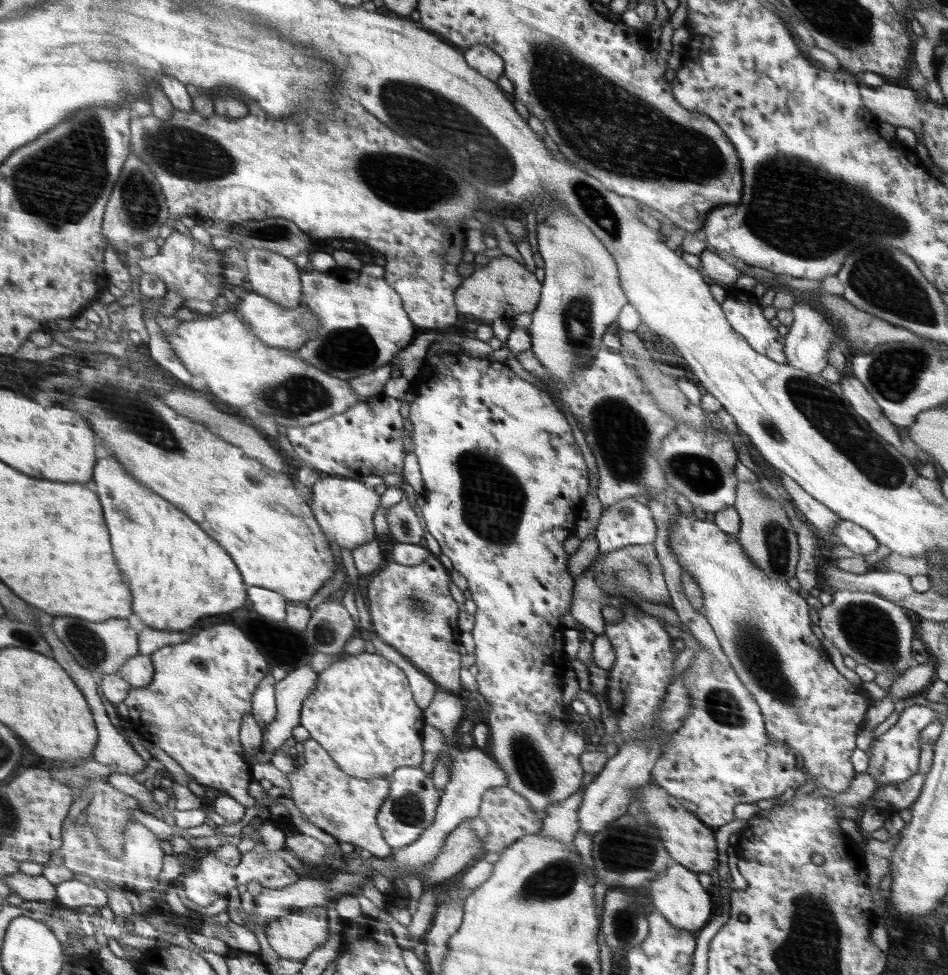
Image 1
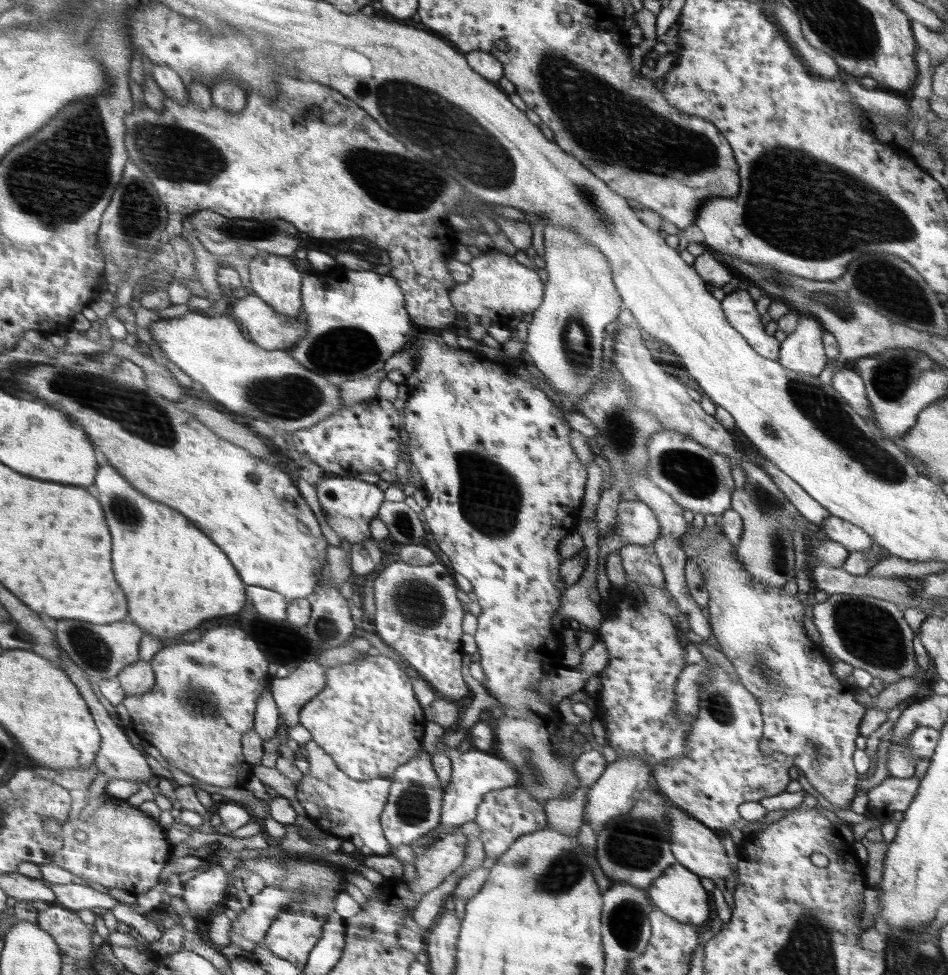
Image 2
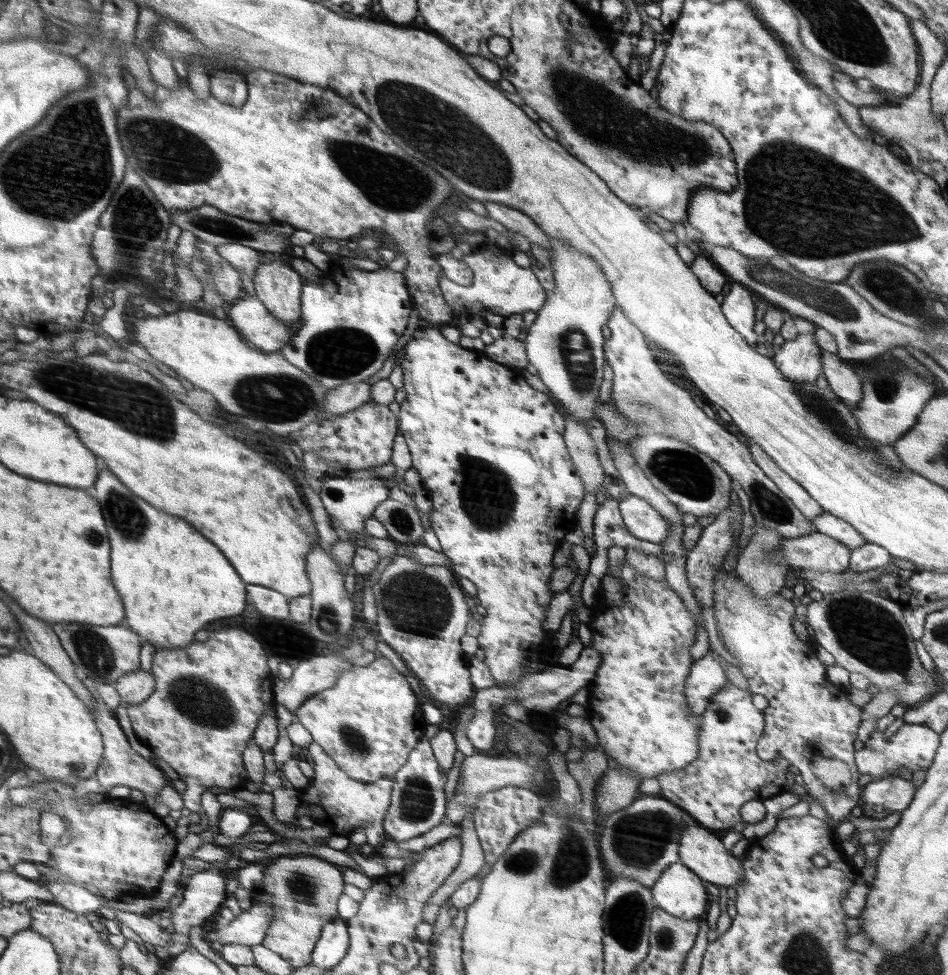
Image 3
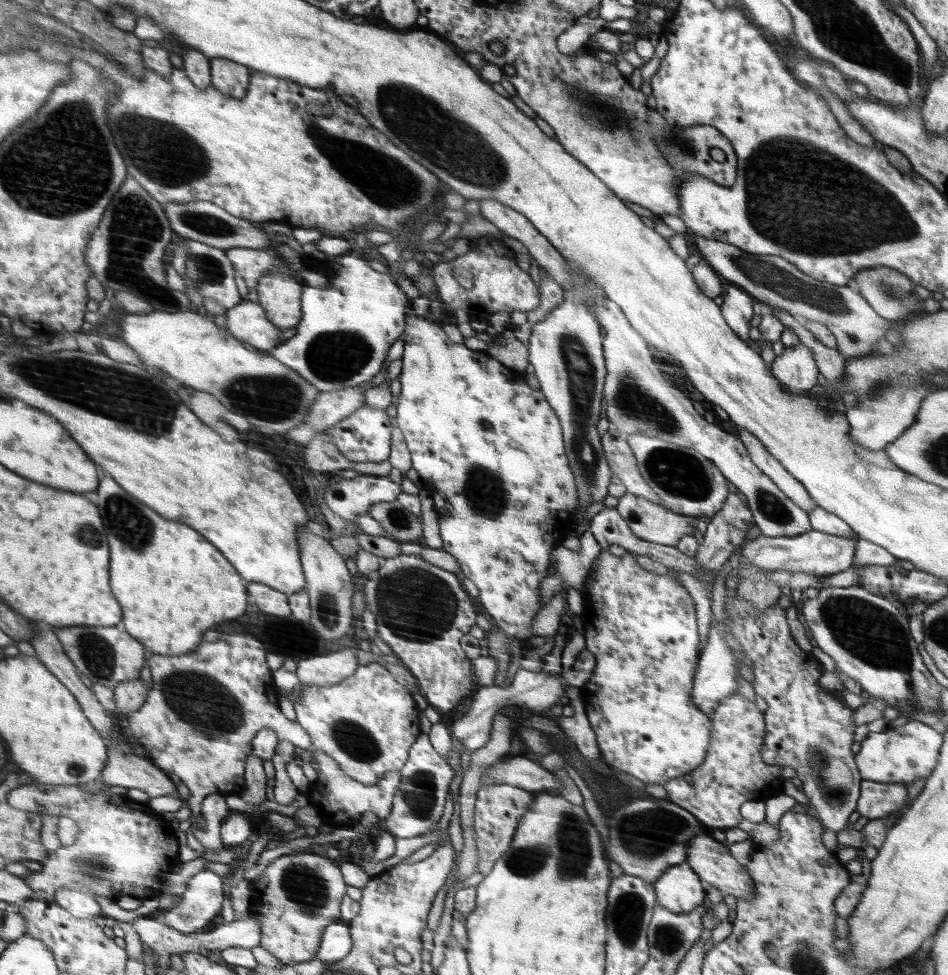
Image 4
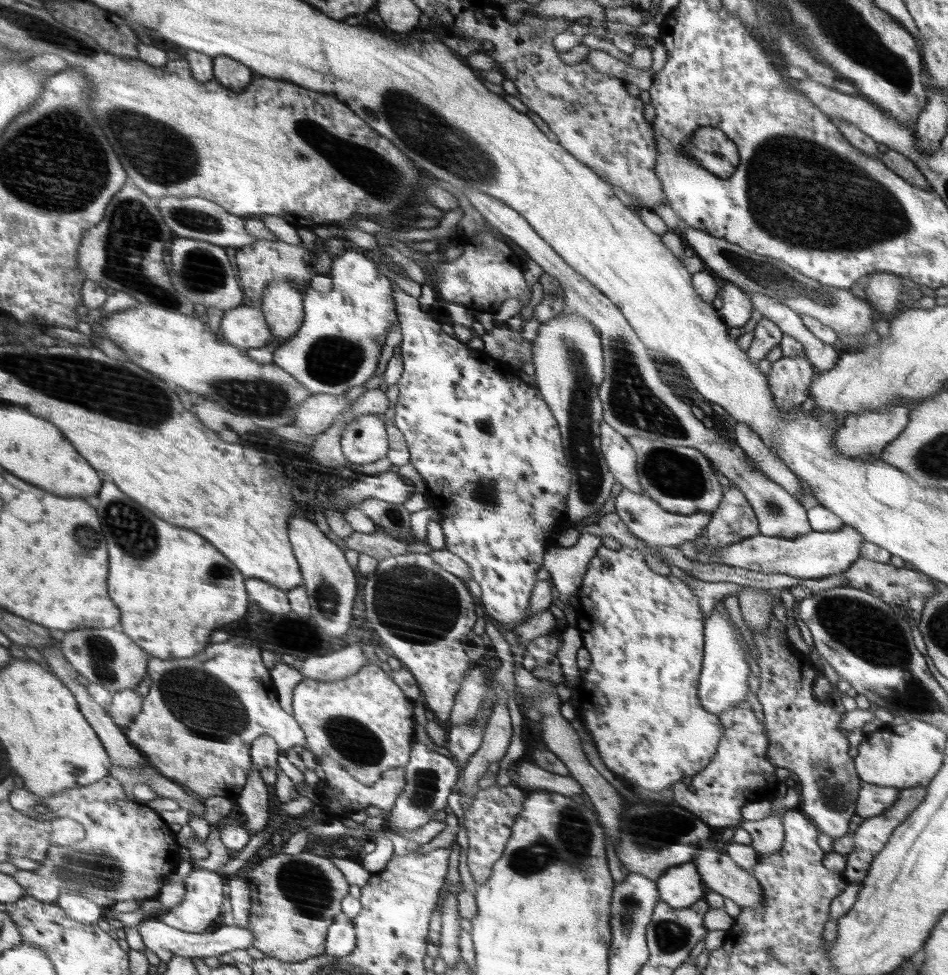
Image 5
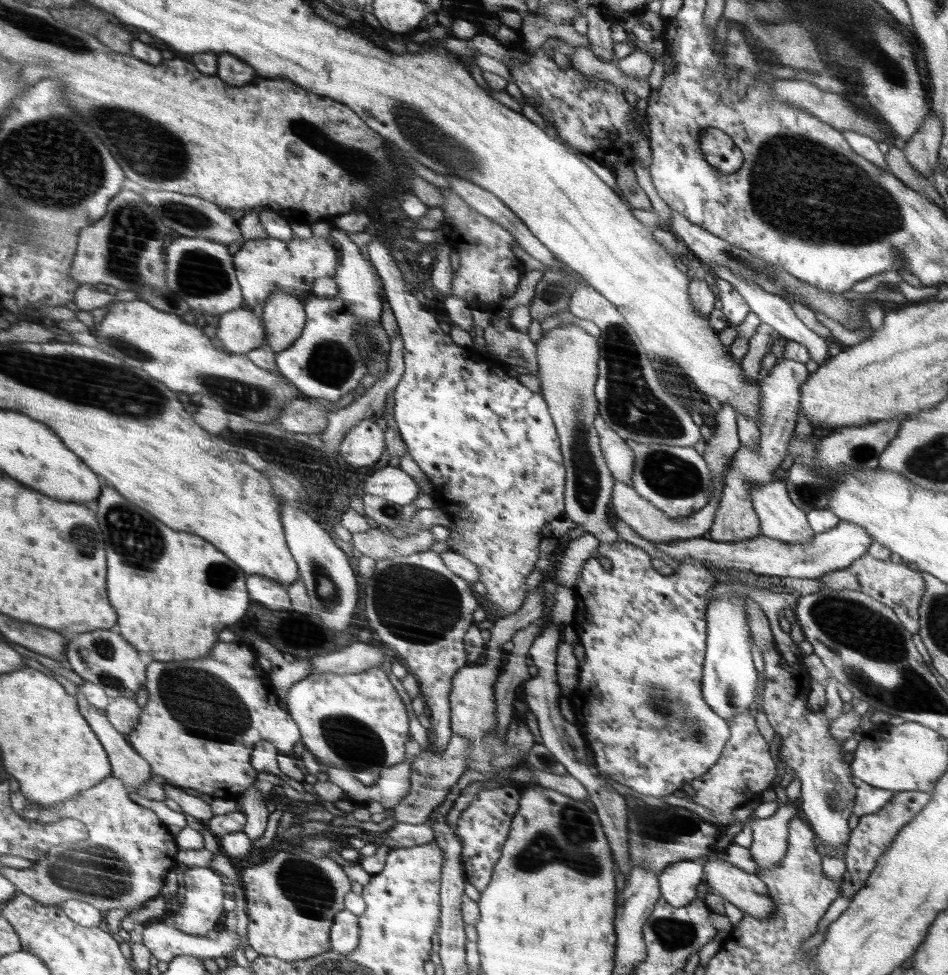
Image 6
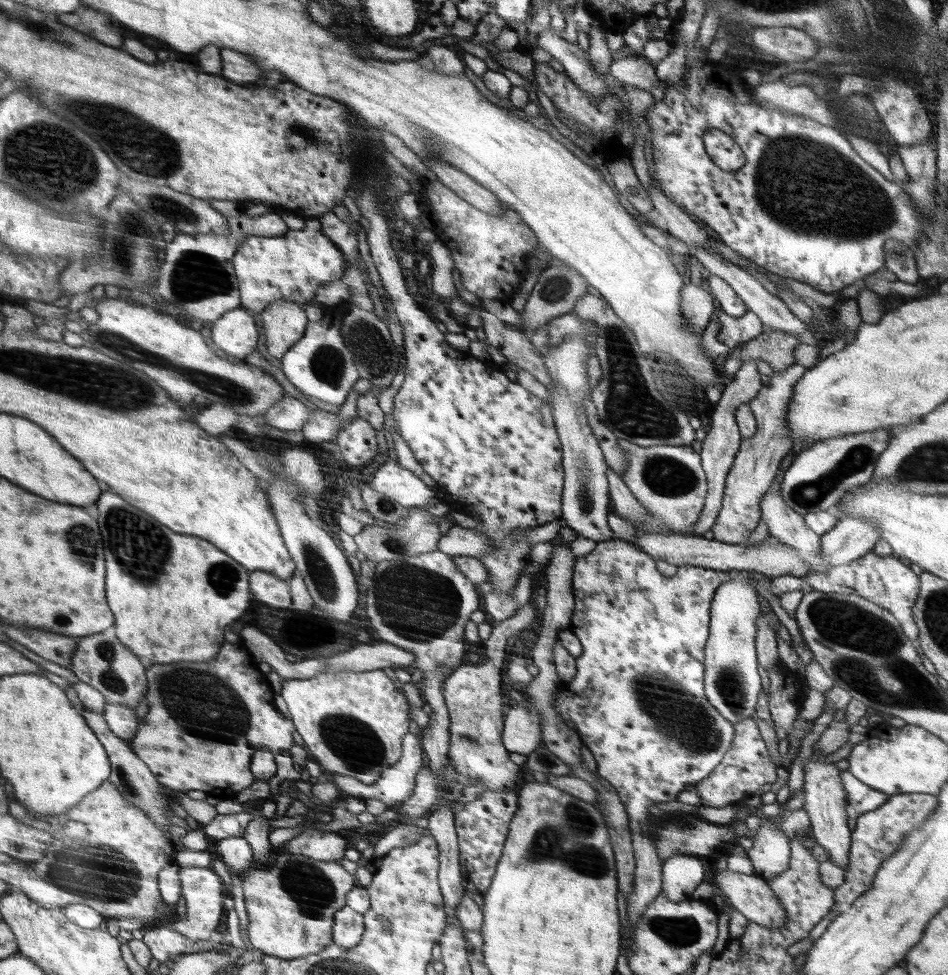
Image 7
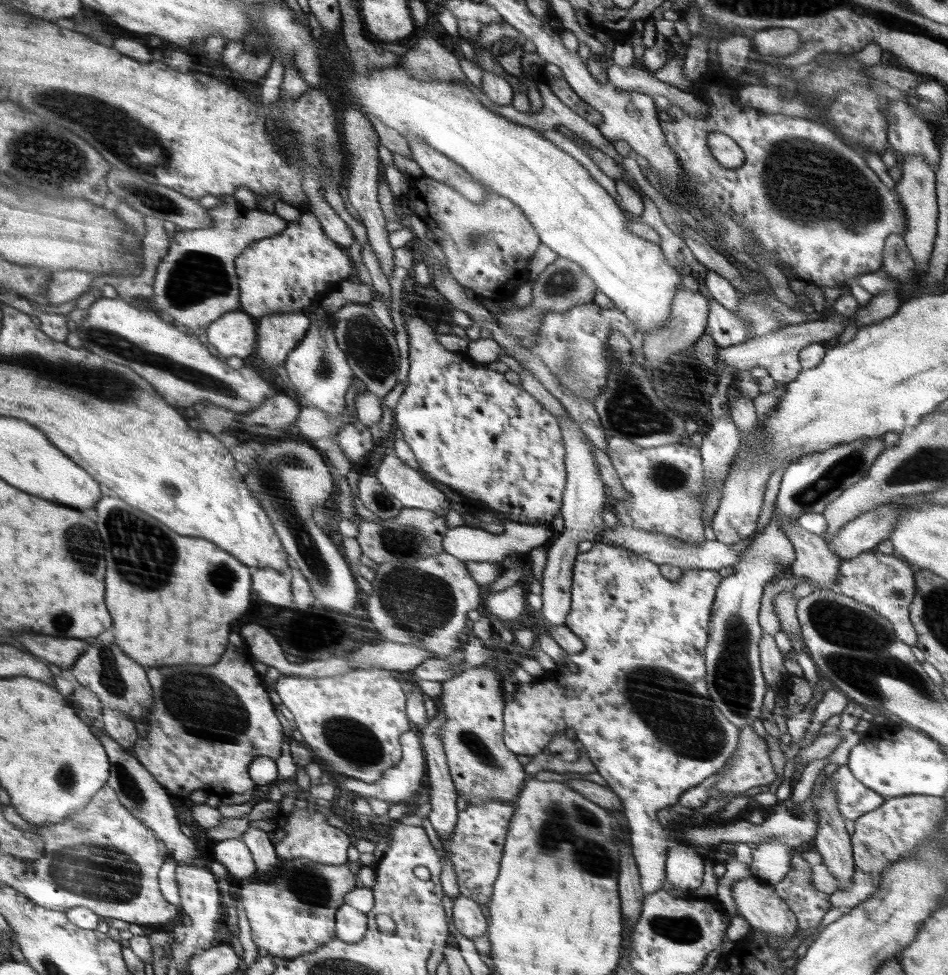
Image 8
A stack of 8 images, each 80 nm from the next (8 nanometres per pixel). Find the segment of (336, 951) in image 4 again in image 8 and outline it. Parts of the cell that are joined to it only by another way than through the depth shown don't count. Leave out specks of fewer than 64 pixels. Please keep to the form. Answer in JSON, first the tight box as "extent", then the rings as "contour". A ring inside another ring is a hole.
{"extent":[335,902,367,943],"contour":[[[345,902],[336,915],[335,941],[355,943],[364,938],[367,931],[366,913]]]}

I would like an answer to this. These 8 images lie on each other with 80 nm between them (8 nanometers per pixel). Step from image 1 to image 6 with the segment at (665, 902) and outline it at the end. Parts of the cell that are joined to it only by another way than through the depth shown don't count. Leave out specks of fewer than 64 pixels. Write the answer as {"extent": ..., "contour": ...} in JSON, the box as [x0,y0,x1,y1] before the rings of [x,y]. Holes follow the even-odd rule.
{"extent":[659,858,703,907],"contour":[[[703,858],[668,864],[659,874],[661,898],[675,907],[683,907],[696,898],[696,886],[702,882]]]}

